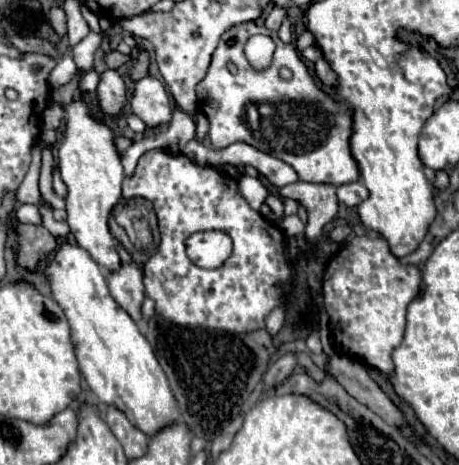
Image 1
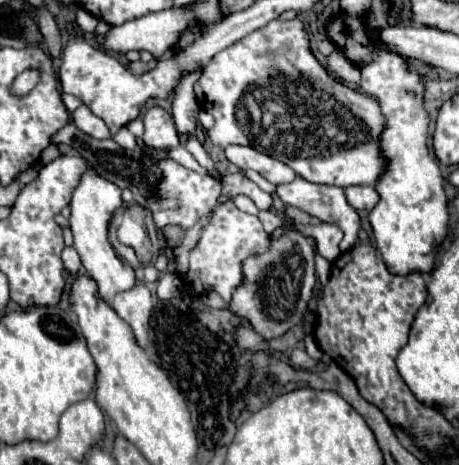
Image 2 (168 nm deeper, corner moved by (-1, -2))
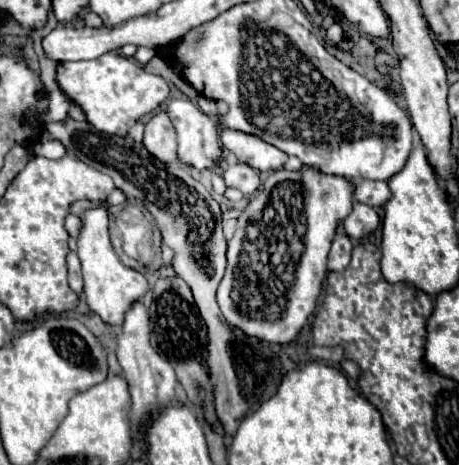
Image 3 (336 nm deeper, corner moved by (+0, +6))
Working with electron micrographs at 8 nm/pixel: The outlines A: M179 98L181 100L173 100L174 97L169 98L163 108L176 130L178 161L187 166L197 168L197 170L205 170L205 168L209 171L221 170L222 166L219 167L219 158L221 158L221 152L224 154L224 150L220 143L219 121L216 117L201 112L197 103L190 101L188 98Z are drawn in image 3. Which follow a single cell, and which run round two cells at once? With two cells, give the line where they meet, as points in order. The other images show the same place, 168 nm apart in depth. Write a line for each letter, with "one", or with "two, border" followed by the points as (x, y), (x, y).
A: one

